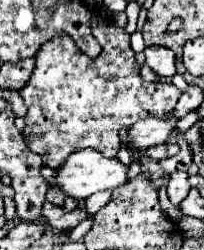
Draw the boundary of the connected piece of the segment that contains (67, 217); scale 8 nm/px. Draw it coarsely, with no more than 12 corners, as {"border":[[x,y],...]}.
{"border":[[48,200],[42,216],[52,228],[73,229],[88,217],[85,208],[66,212]]}

